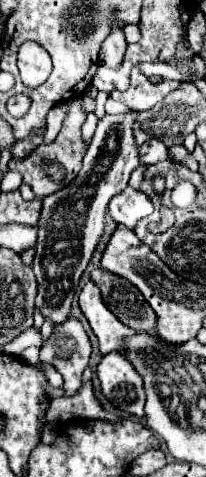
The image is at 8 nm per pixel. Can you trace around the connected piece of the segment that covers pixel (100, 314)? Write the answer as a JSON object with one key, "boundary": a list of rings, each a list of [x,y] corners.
{"boundary":[[[87,281],[85,287],[79,293],[79,307],[83,315],[87,317],[93,333],[99,339],[99,349],[101,353],[111,353],[111,351],[123,351],[123,337],[133,335],[135,331],[123,325],[103,303],[101,291],[95,287],[93,281]]]}

